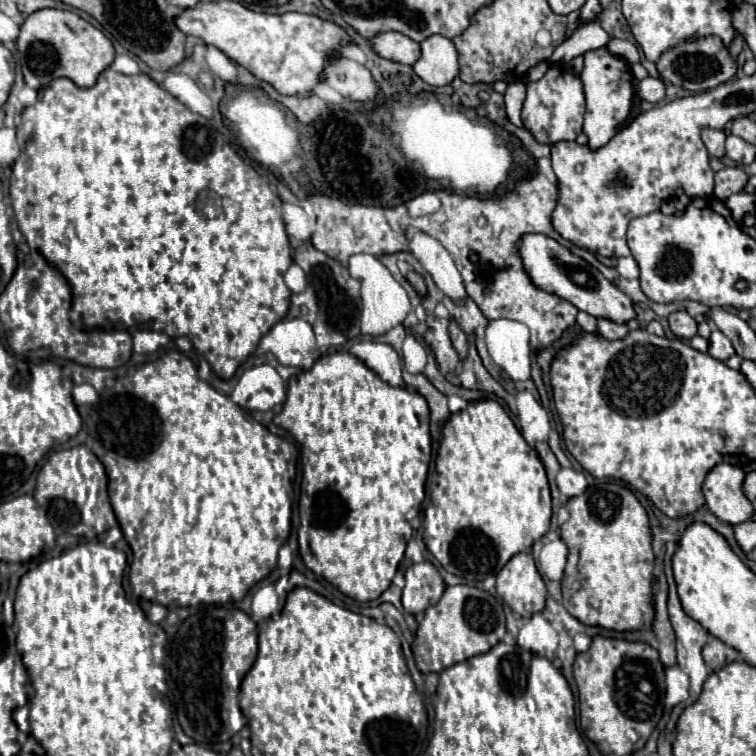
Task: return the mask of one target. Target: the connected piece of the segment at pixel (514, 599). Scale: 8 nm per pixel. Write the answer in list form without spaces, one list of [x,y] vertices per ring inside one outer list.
[[[518,553],[514,555],[496,575],[496,591],[498,595],[504,599],[504,603],[518,615],[522,617],[530,617],[534,611],[542,611],[544,609],[544,601],[546,601],[546,587],[544,581],[536,569],[534,557],[530,553]]]

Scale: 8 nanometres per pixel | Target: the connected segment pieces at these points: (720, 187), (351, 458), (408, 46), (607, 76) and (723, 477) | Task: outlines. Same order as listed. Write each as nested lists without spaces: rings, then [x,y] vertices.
[[[724,167],[714,175],[714,195],[718,199],[728,199],[732,193],[740,193],[748,183],[748,175],[740,167]]]
[[[336,351],[334,355],[322,357],[314,363],[310,371],[304,371],[300,375],[290,377],[288,381],[288,395],[284,409],[274,417],[274,423],[294,435],[294,439],[300,443],[302,449],[302,485],[300,485],[300,529],[298,529],[298,543],[300,543],[300,555],[306,563],[308,569],[314,573],[322,575],[326,581],[330,581],[334,587],[338,587],[344,595],[356,599],[356,601],[372,601],[378,599],[392,583],[396,569],[404,557],[406,543],[412,537],[412,525],[410,521],[418,517],[421,511],[422,501],[424,501],[426,490],[425,481],[428,473],[428,463],[430,463],[430,431],[428,431],[428,421],[430,421],[430,409],[426,405],[426,399],[420,393],[410,393],[402,387],[390,387],[384,381],[376,377],[374,371],[370,371],[358,357],[346,353],[346,351]]]
[[[376,33],[368,39],[368,43],[378,57],[402,65],[414,65],[414,61],[420,57],[420,45],[402,33]]]
[[[604,47],[596,51],[588,51],[584,55],[584,71],[580,73],[584,83],[586,97],[586,117],[584,117],[584,133],[588,135],[588,145],[592,149],[600,149],[614,137],[616,129],[624,123],[632,107],[632,71],[622,57],[610,55]]]
[[[720,463],[716,465],[704,481],[702,493],[706,497],[708,509],[724,523],[738,525],[742,521],[748,521],[754,515],[754,507],[750,505],[742,481],[746,479],[746,473],[740,467]]]

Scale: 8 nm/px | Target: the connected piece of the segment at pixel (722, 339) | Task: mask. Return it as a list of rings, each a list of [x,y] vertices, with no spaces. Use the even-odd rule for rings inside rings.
[[[714,329],[712,335],[710,335],[710,349],[708,349],[708,353],[710,353],[714,359],[718,359],[718,361],[726,361],[728,357],[734,355],[732,341],[730,341],[722,331]]]

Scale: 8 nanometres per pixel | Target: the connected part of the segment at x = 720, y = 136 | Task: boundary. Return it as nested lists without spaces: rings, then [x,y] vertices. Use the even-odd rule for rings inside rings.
[[[704,127],[702,129],[702,141],[704,141],[710,157],[722,157],[724,155],[724,141],[726,141],[724,131]]]

